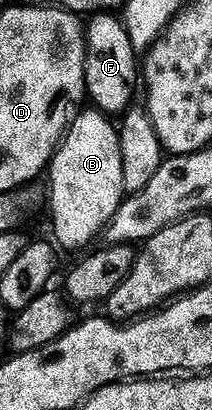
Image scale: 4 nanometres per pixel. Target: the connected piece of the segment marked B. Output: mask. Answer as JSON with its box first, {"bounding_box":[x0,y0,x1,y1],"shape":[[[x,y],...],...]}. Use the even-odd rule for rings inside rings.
{"bounding_box":[48,106,124,249],"shape":[[[93,106],[83,107],[58,141],[48,165],[48,176],[49,172],[48,204],[50,200],[50,220],[54,223],[53,239],[57,247],[85,249],[93,245],[94,235],[105,229],[124,199],[115,121]]]}

